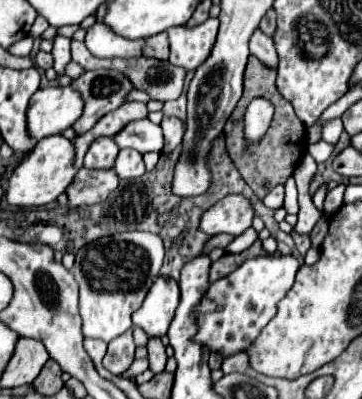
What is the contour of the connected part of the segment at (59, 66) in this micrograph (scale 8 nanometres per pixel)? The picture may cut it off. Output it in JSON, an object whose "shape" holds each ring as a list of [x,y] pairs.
{"shape":[[[55,36],[55,40],[53,40],[55,44],[53,44],[53,58],[55,58],[55,64],[53,64],[53,68],[57,70],[57,74],[63,74],[63,68],[65,68],[65,64],[71,60],[71,54],[69,54],[69,38],[63,38],[63,36]]]}

